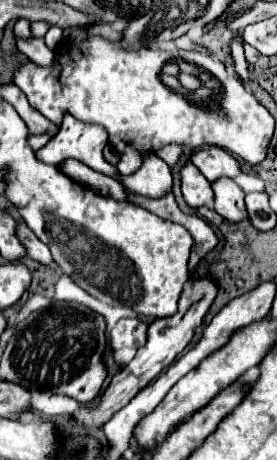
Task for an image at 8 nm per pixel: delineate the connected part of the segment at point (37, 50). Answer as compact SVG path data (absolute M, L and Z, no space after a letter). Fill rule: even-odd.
M32 37L32 39L28 39L28 41L16 39L16 45L18 45L18 49L20 49L30 61L34 61L36 65L38 65L38 63L48 63L48 65L52 65L52 61L54 61L54 51L50 51L50 49L46 47L44 39L38 39L38 37Z

